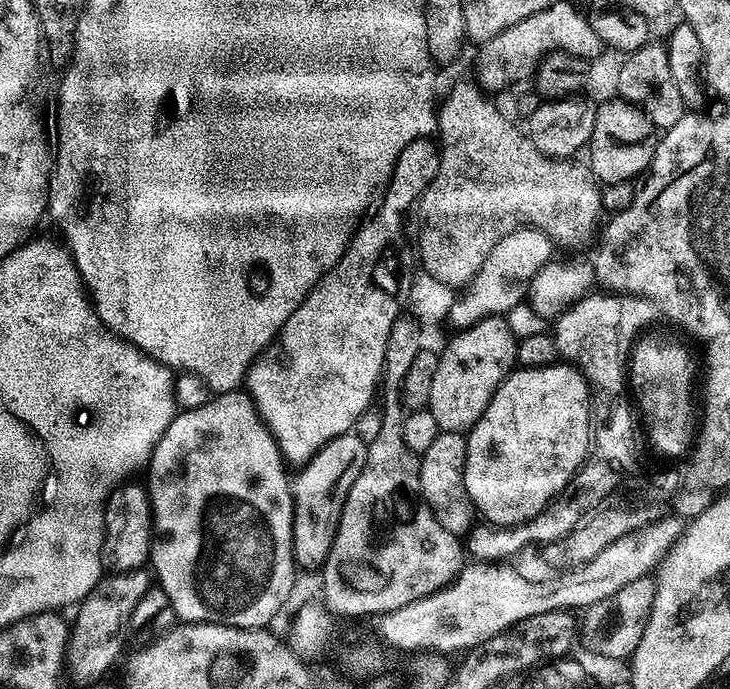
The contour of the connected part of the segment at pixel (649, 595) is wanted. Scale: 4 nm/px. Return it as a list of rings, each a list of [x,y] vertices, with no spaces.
[[[649,575],[623,586],[612,597],[588,606],[583,613],[584,620],[582,616],[582,628],[583,631],[584,628],[588,631],[588,640],[592,643],[593,650],[608,660],[627,661],[631,658],[638,642],[642,642],[652,607],[656,605],[656,594],[656,580]]]

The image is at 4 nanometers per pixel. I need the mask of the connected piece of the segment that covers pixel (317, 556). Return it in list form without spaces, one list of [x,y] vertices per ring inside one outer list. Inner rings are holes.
[[[354,434],[334,438],[295,473],[292,485],[292,558],[297,569],[308,572],[323,569],[350,494],[354,478],[366,466],[368,446]]]

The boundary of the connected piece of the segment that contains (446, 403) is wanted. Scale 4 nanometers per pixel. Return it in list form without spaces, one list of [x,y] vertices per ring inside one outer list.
[[[487,316],[455,335],[440,352],[427,409],[434,414],[441,432],[467,433],[490,406],[500,383],[513,371],[518,341],[504,316]]]

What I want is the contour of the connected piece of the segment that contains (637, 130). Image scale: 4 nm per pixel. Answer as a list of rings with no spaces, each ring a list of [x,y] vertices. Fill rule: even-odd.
[[[613,98],[599,105],[596,112],[594,134],[586,149],[586,160],[601,185],[627,184],[635,181],[635,176],[647,173],[656,153],[656,144],[644,140],[653,135],[651,120],[640,109],[627,104],[625,100]]]

